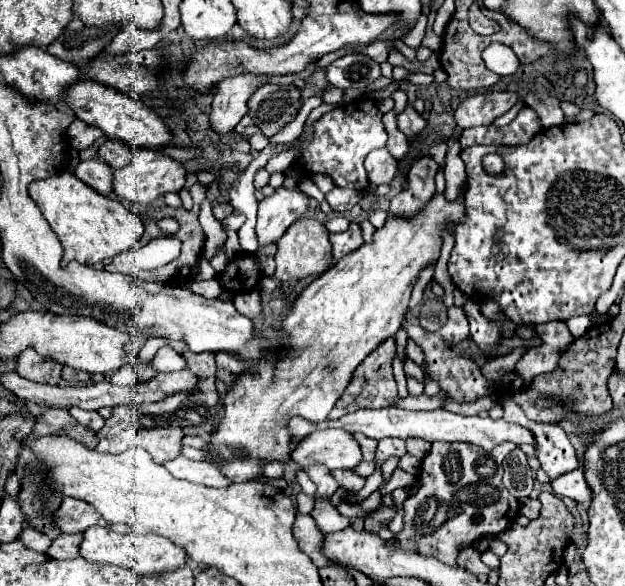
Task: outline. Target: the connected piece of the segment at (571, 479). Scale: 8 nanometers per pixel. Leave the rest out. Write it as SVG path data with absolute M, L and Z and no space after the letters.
M577 468L569 474L563 474L559 476L557 480L551 482L553 486L553 492L559 494L559 496L567 496L571 500L575 500L577 504L581 502L591 502L595 496L593 496L593 490L589 488L589 484L585 482L583 478L583 470Z

